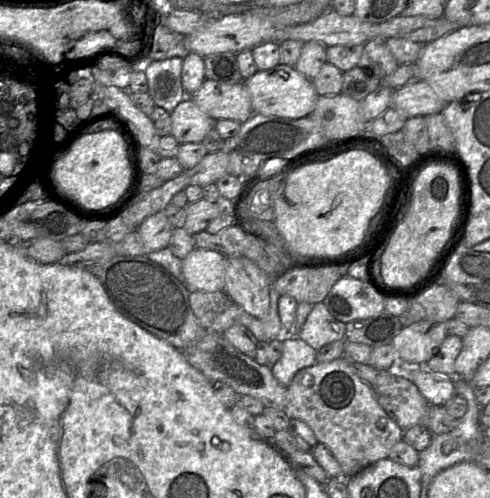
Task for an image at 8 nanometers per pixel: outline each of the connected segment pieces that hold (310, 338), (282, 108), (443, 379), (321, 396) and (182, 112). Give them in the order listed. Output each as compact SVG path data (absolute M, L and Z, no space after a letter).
M324 302L313 304L299 338L318 351L324 345L344 341L346 324L329 312Z
M281 63L268 70L256 70L253 76L243 81L250 93L254 113L263 115L288 119L306 117L313 112L319 96L312 80L294 67Z
M421 367L418 372L409 374L411 380L422 396L431 405L444 406L453 396L457 395L453 379L444 373L435 373Z
M346 357L299 370L287 387L284 411L290 419L306 423L318 442L331 450L342 469L342 479L388 458L392 447L404 435L403 429L378 403L373 387L359 377Z
M186 97L171 113L172 135L180 144L202 143L215 127L215 120L208 116L191 97Z

